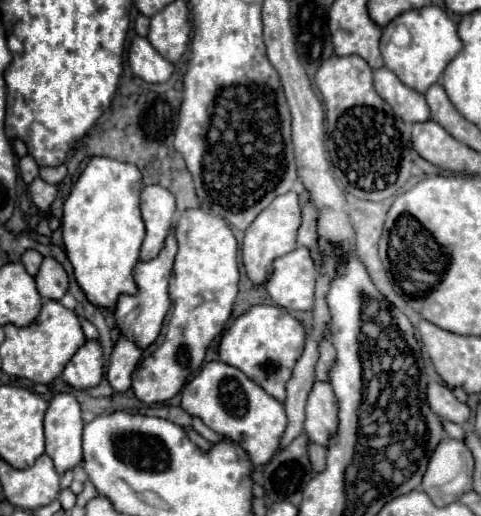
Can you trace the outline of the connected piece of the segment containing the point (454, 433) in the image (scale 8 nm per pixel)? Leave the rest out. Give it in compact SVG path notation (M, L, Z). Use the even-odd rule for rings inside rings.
M443 422L443 430L449 438L455 438L455 440L463 440L465 438L465 426L459 426L459 424L453 424L453 422Z

